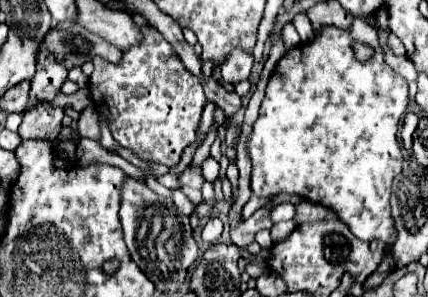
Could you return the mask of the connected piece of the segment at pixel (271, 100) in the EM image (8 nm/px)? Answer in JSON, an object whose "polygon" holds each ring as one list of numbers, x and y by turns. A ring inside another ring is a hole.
{"polygon":[[335,25,321,27,309,43,301,43,283,55,267,83,267,93,249,141,253,193,261,197,279,193,301,195,307,201,335,211,359,239,393,241,397,229,391,217,389,197,391,183,401,173,405,161,397,129,401,115,407,111,407,103,407,81,385,63,379,33,371,25,355,25,349,33],[353,39,371,45,375,57,365,63,357,61,351,51]]}

